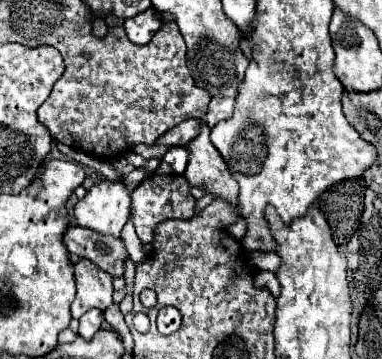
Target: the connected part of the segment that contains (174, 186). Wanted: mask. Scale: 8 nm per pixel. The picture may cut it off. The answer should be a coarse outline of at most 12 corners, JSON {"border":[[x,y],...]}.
{"border":[[178,174],[134,192],[134,226],[148,244],[158,222],[192,218],[196,198]]}

